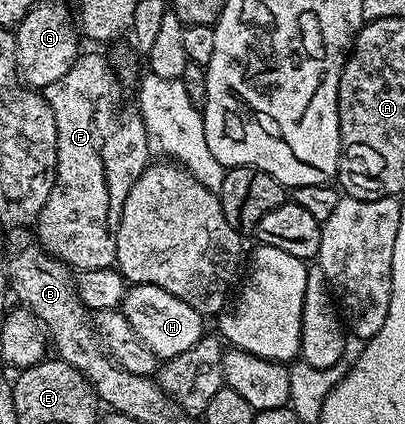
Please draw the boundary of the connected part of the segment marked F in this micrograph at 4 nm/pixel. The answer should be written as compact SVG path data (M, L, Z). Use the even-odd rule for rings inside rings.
M84 52L73 63L73 67L69 67L69 71L65 71L65 75L61 75L61 79L57 79L57 83L49 83L49 87L45 91L45 96L49 107L53 111L53 119L57 119L57 167L55 168L55 182L53 183L53 191L49 191L49 199L45 203L45 207L41 211L37 222L37 241L42 245L48 253L54 255L64 265L75 271L85 269L109 269L115 265L115 252L117 251L117 231L119 230L119 216L125 207L125 199L129 195L129 191L133 187L133 183L137 183L137 179L142 175L143 170L149 164L147 158L147 145L149 149L149 138L145 131L145 123L138 112L123 114L123 89L121 78L115 72L112 62L107 61L99 53Z

